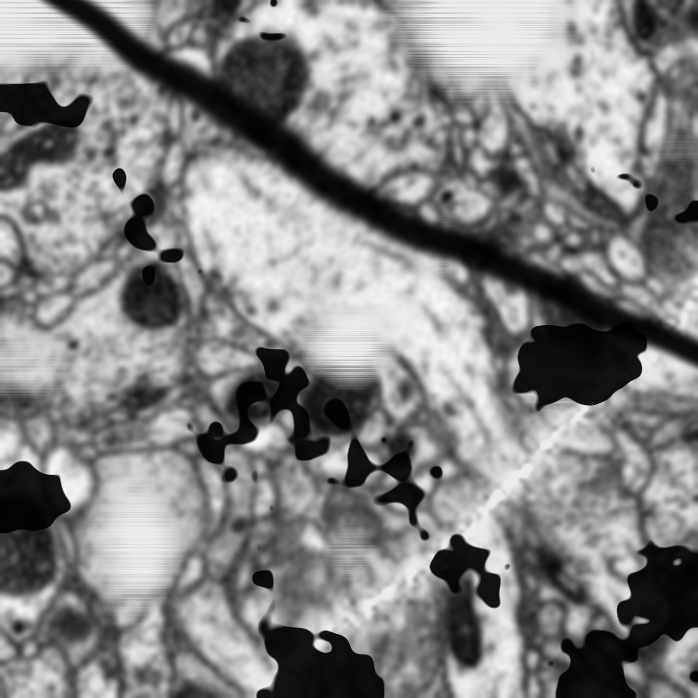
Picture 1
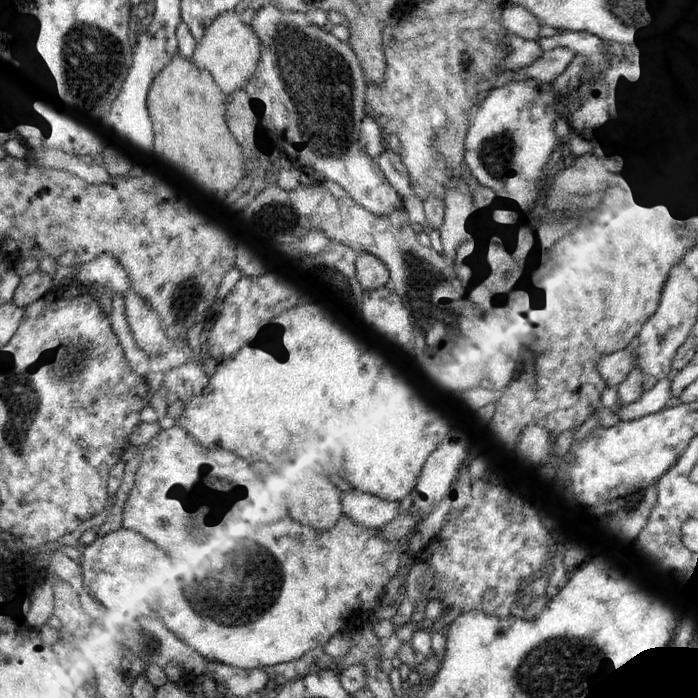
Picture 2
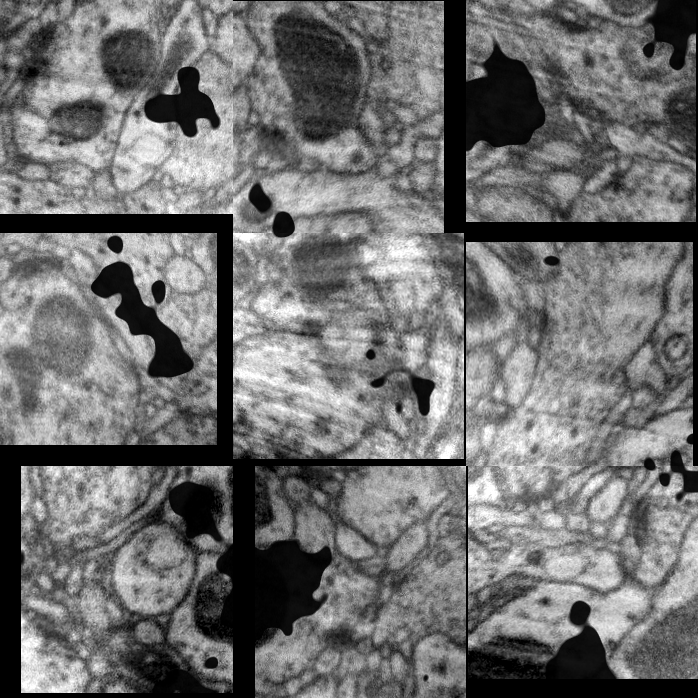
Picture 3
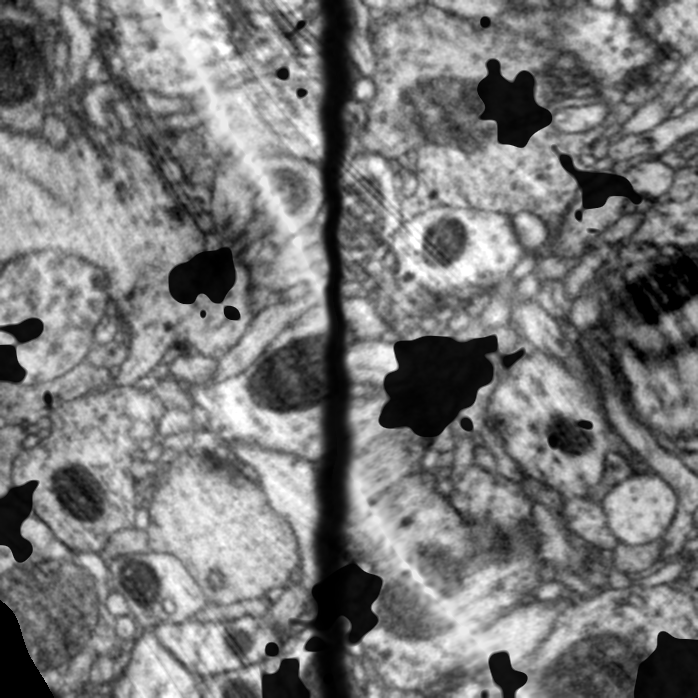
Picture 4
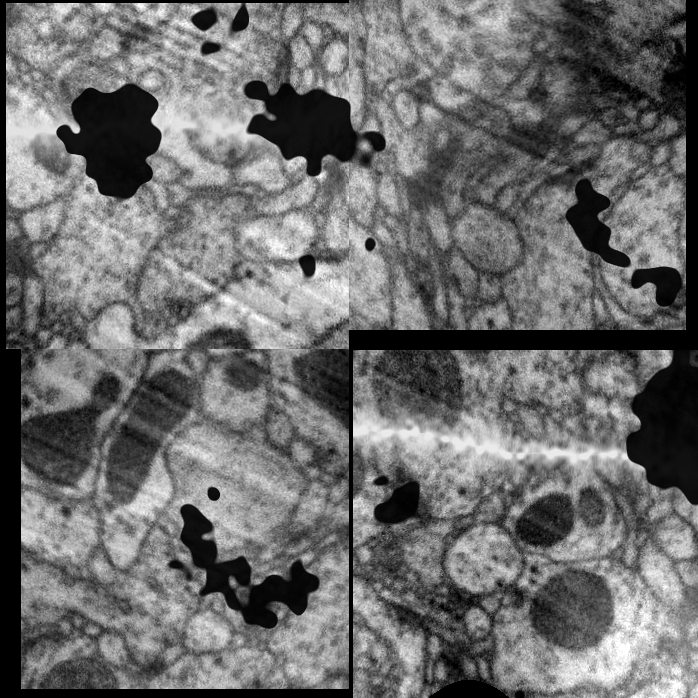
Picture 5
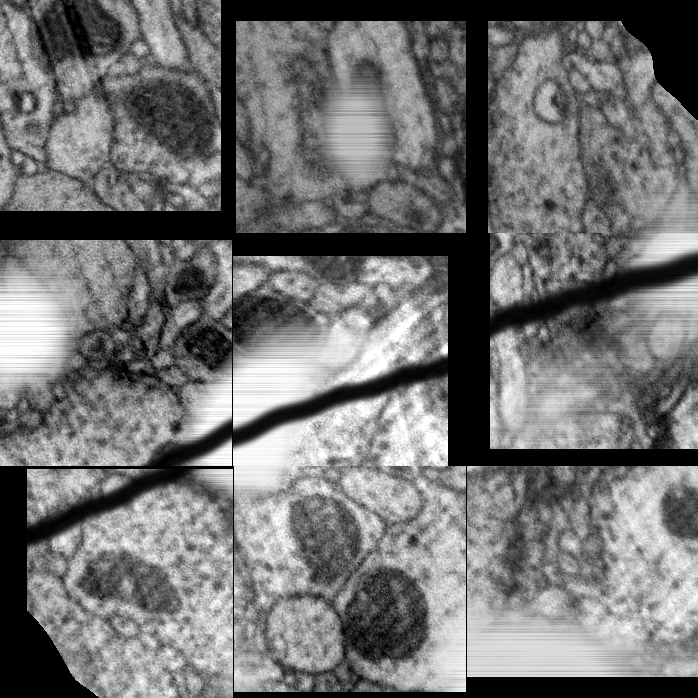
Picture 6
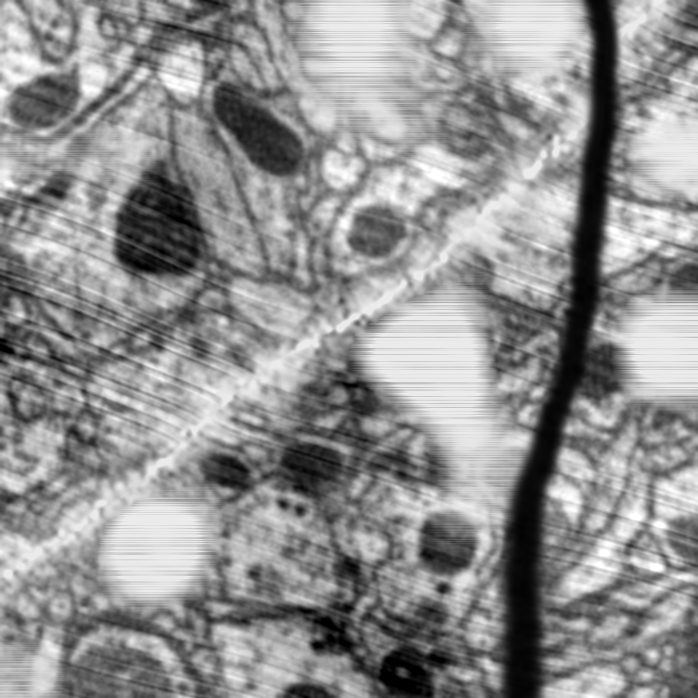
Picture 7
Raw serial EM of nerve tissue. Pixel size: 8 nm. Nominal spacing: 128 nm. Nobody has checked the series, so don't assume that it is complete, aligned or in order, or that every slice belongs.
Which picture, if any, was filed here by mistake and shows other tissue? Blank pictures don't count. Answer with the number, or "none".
7

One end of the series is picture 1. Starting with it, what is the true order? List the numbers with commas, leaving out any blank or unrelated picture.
1, 6, 2, 3, 5, 4

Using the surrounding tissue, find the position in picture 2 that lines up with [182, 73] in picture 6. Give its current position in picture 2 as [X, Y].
[345, 64]

